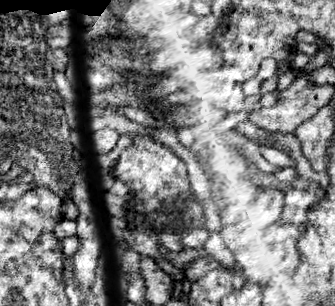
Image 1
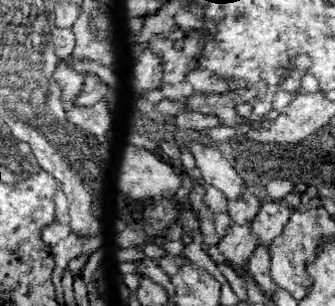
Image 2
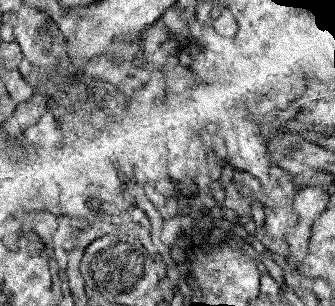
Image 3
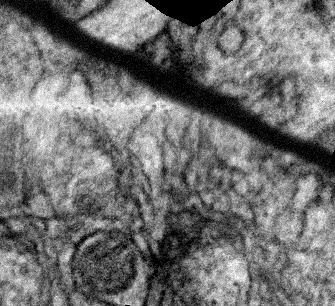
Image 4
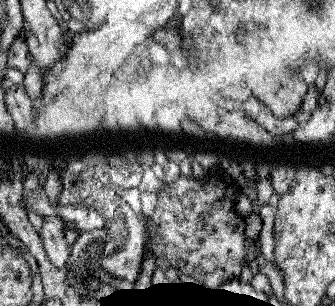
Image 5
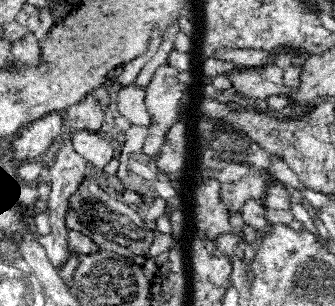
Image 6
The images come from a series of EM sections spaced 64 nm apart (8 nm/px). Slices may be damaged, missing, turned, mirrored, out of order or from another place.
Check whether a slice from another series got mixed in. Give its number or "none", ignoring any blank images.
none

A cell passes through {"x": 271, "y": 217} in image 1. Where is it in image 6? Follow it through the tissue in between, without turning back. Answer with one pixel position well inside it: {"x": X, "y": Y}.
{"x": 278, "y": 196}

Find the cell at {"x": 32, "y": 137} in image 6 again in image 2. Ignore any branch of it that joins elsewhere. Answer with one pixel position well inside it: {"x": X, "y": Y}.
{"x": 95, "y": 91}

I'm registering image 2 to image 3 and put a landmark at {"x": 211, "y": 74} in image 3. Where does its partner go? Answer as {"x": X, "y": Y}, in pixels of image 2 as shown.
{"x": 218, "y": 62}

